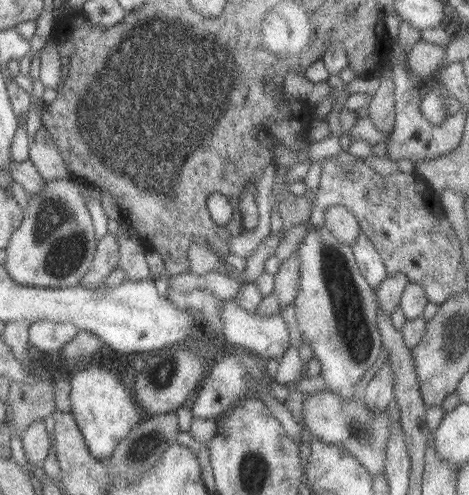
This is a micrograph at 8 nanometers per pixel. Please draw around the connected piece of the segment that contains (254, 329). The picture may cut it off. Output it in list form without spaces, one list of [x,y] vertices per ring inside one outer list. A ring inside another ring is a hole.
[[[232,299],[220,301],[218,307],[222,326],[221,335],[225,342],[230,345],[265,359],[278,359],[283,352],[289,348],[287,327],[279,313],[269,316],[259,316],[243,310],[243,308],[237,306]]]

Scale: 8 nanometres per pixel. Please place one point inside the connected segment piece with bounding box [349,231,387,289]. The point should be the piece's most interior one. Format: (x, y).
(368, 262)

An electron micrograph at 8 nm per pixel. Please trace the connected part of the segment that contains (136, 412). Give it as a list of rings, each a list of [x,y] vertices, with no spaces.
[[[87,368],[81,372],[72,372],[69,376],[70,409],[77,429],[81,434],[88,456],[101,460],[109,457],[115,446],[131,428],[143,422],[146,414],[137,406],[133,395],[127,393],[125,386],[107,370]]]

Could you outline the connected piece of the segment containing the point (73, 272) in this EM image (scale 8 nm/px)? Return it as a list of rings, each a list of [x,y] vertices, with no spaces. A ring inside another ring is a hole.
[[[69,179],[44,181],[36,194],[28,195],[27,207],[23,212],[22,222],[11,234],[6,247],[3,270],[17,284],[29,287],[65,288],[75,286],[87,269],[91,266],[92,256],[96,247],[94,229],[86,206],[86,198]]]

